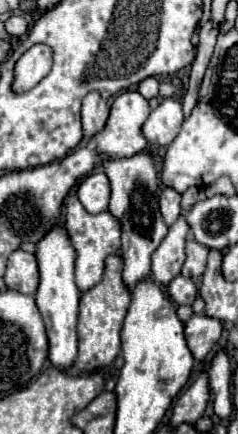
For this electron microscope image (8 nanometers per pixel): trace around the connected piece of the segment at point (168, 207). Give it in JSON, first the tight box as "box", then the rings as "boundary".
{"box":[160,188,180,226],"boundary":[[[162,188],[160,192],[160,214],[166,226],[172,226],[180,216],[180,194],[174,188]]]}

